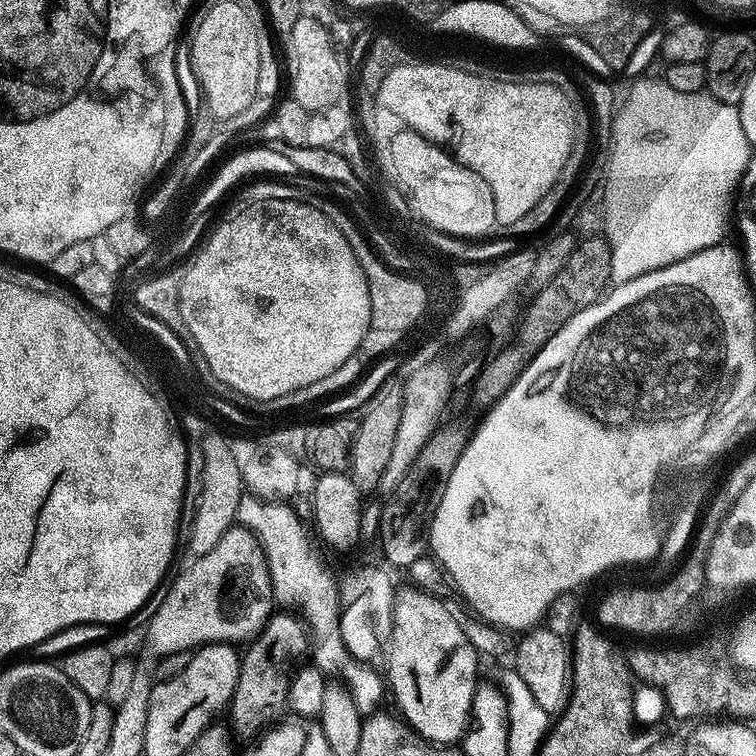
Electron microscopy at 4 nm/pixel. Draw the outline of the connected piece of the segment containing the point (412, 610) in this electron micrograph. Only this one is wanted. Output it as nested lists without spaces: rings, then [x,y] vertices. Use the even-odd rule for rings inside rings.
[[[413,586],[407,589],[406,592],[401,591],[395,597],[393,606],[393,628],[386,644],[386,659],[388,658],[386,684],[390,692],[396,695],[396,704],[401,712],[399,715],[403,717],[409,728],[413,728],[430,744],[452,746],[463,737],[470,723],[472,699],[478,687],[478,679],[476,680],[478,653],[467,640],[464,624],[452,617],[451,610],[440,601],[439,595],[430,591],[421,591]]]

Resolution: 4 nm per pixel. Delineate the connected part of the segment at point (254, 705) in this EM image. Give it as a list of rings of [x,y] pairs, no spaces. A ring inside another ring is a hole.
[[[275,613],[269,617],[268,623],[265,624],[265,628],[257,636],[256,639],[251,641],[250,647],[247,652],[243,653],[240,661],[240,672],[238,686],[235,687],[235,694],[232,696],[232,700],[228,707],[228,715],[232,720],[230,723],[233,735],[242,740],[248,740],[253,737],[249,732],[248,726],[254,726],[254,724],[262,724],[262,719],[265,719],[266,710],[272,706],[281,704],[287,697],[287,690],[280,686],[280,684],[270,684],[274,682],[274,676],[276,676],[276,669],[272,668],[260,668],[262,666],[262,658],[264,658],[265,652],[268,651],[268,642],[278,642],[280,648],[282,648],[282,654],[286,656],[295,656],[299,659],[303,657],[303,653],[309,649],[310,640],[303,626],[303,623],[297,618],[297,620],[286,614]],[[252,674],[254,678],[266,678],[266,680],[252,680]],[[272,676],[272,678],[270,678]]]

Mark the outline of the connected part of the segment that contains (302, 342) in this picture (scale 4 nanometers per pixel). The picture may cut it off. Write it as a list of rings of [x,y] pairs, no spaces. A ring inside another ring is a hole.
[[[303,199],[298,200],[268,200],[260,203],[249,203],[249,208],[233,214],[229,220],[224,220],[208,236],[208,241],[200,248],[196,257],[191,257],[185,270],[185,276],[180,282],[179,301],[182,320],[194,336],[201,354],[210,364],[210,370],[217,378],[248,394],[254,402],[271,402],[280,395],[290,394],[291,391],[310,386],[318,382],[318,378],[326,378],[326,374],[334,374],[354,350],[358,350],[358,342],[372,327],[370,318],[370,290],[367,288],[366,274],[358,264],[354,250],[350,250],[349,242],[342,235],[340,227],[324,213],[315,203],[304,204]]]

